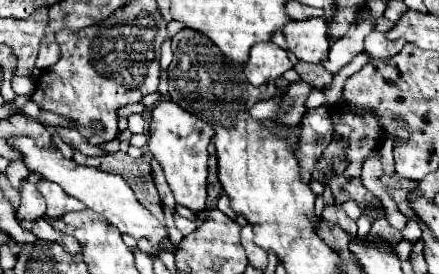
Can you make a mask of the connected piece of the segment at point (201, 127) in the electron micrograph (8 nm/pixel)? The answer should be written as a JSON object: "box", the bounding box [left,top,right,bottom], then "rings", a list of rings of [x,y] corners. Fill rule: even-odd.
{"box":[149,100,213,214],"rings":[[[161,100],[153,110],[149,128],[149,148],[159,160],[175,202],[199,214],[207,208],[207,146],[213,138],[213,128],[193,114],[185,112],[173,100]]]}

